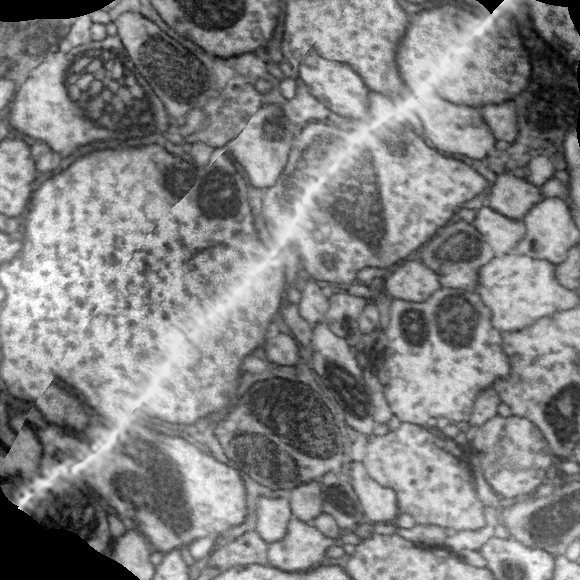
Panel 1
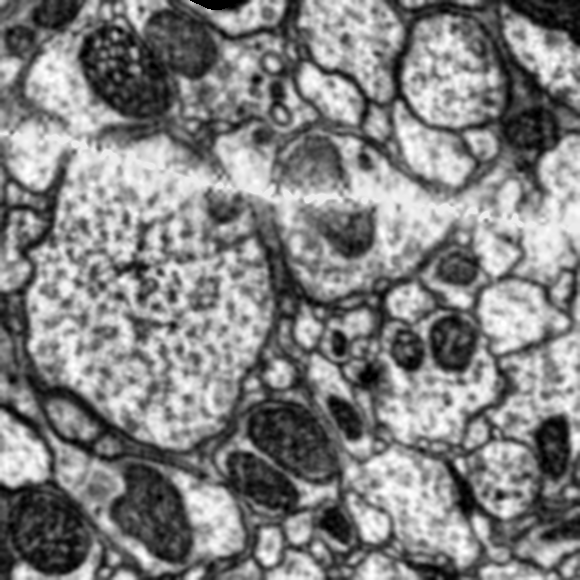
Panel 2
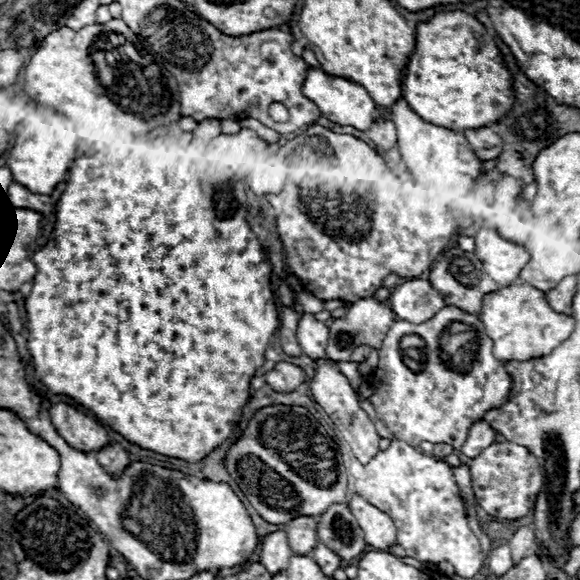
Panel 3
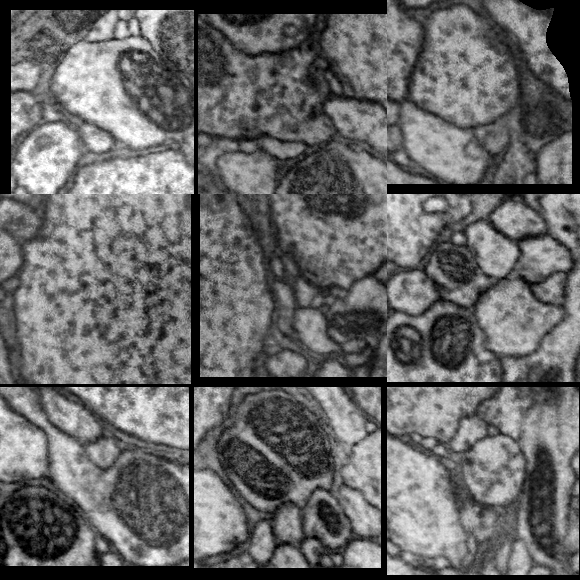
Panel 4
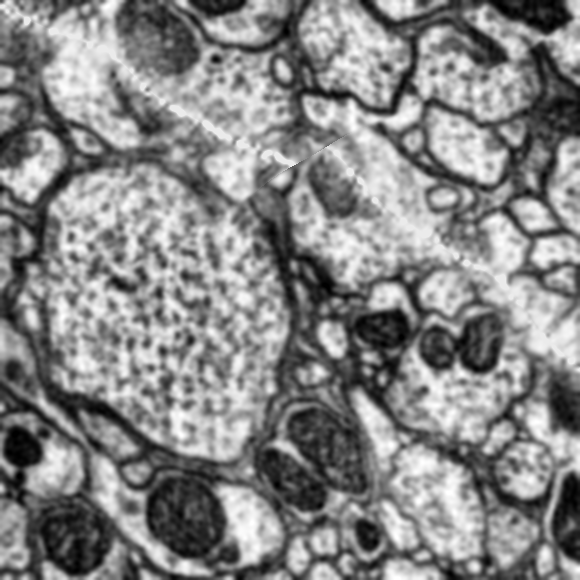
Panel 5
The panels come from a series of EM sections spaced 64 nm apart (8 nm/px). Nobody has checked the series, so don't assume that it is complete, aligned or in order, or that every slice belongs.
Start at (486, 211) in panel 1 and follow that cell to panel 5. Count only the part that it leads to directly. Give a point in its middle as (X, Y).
(497, 232)

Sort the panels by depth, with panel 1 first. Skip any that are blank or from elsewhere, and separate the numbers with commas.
1, 2, 3, 4, 5

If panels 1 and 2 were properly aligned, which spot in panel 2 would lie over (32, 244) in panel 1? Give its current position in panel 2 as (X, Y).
(59, 223)

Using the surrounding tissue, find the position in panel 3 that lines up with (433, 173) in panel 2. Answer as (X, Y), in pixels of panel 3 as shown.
(431, 172)

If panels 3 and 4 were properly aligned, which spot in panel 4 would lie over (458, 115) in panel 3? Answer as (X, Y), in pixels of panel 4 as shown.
(459, 108)

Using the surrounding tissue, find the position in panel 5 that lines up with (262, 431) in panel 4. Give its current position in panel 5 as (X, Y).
(295, 440)

